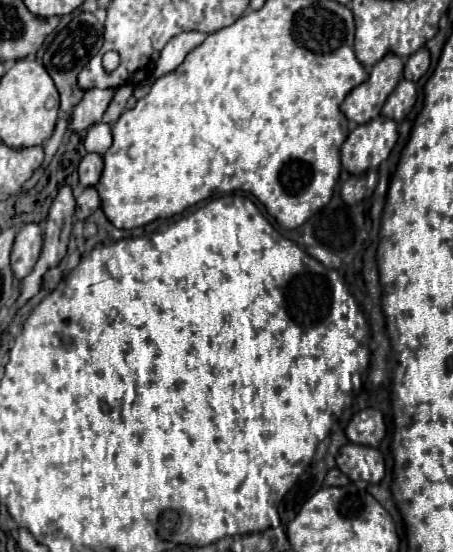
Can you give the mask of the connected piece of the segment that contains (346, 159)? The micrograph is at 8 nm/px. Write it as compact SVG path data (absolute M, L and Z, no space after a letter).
M377 116L375 120L353 128L341 146L341 164L349 174L359 176L387 160L395 142L397 124Z

